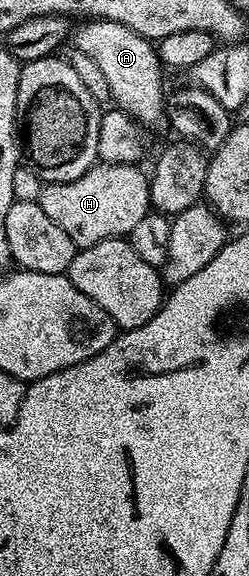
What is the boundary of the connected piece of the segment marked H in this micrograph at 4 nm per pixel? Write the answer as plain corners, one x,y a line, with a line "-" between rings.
98,162
83,177
75,177
75,181
44,184
36,203
79,249
104,239
127,237
151,210
149,175
141,169
131,163

